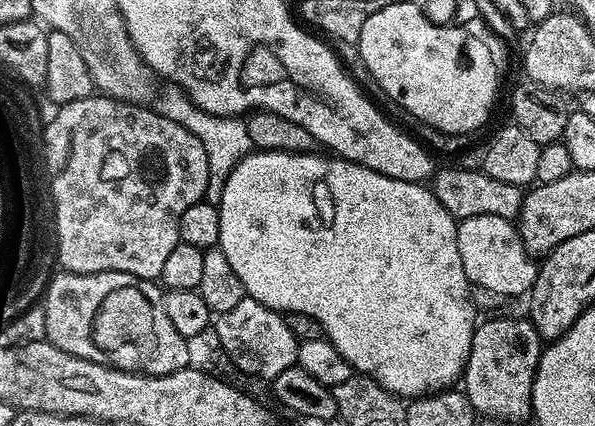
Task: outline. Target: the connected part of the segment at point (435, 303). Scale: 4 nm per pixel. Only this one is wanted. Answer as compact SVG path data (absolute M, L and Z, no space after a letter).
M251 151L228 174L228 182L222 191L222 201L217 205L220 218L220 234L217 247L228 258L232 270L243 283L243 290L249 299L268 306L272 310L289 314L306 314L314 318L322 327L325 339L351 365L355 373L371 376L382 388L387 388L399 398L429 396L431 392L441 392L459 383L466 370L466 359L472 346L476 319L474 304L470 301L472 285L465 276L457 246L455 220L444 206L434 197L433 191L425 183L413 184L396 178L388 178L368 166L360 166L351 160L335 158L330 154L318 156L314 152L264 152Z

